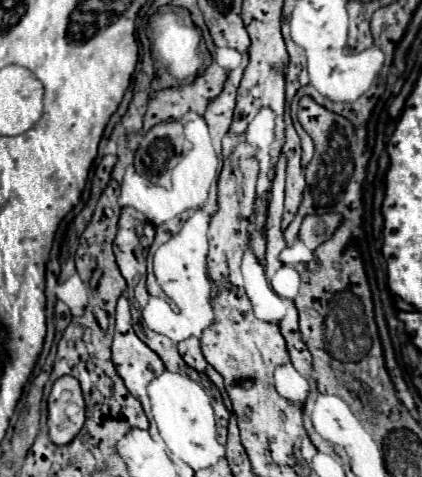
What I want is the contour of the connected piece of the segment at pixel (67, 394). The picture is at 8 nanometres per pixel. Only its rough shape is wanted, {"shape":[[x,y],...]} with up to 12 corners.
{"shape":[[62,376],[48,398],[48,428],[68,444],[86,410],[76,378]]}

